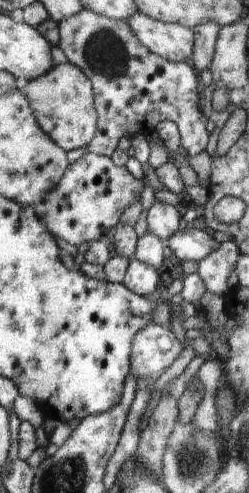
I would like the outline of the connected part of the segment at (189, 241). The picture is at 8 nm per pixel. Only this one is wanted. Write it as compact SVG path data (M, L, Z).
M201 229L178 230L167 241L167 245L181 261L203 260L212 250L214 251L221 243L220 237L212 237Z

